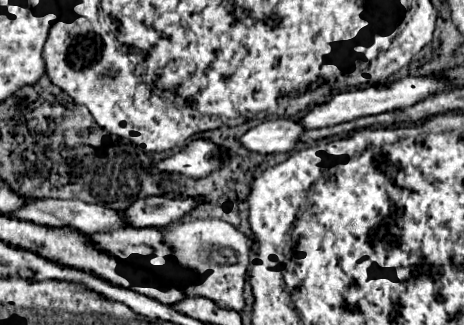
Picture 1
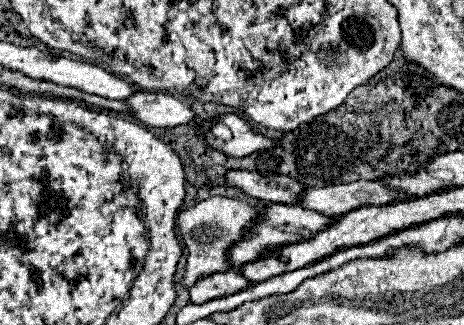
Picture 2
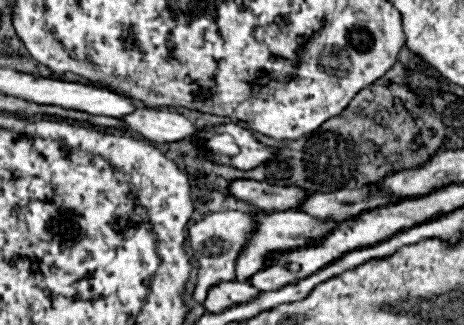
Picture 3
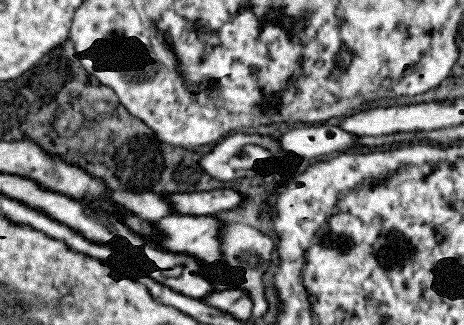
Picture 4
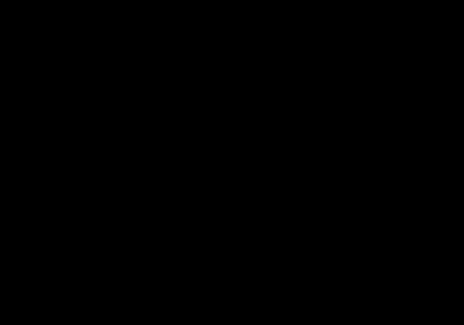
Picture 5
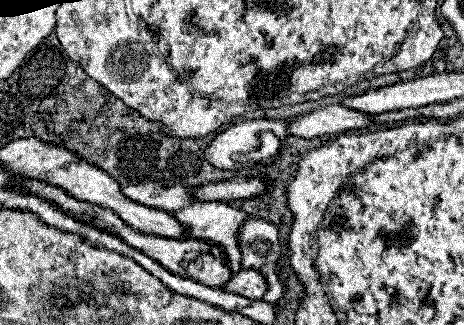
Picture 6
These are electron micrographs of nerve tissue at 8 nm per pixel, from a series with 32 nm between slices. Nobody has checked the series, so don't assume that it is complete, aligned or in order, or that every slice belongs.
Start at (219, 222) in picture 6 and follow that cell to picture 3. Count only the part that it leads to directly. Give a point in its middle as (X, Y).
(285, 230)

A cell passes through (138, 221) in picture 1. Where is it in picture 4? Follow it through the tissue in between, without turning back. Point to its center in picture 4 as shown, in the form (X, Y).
(211, 203)

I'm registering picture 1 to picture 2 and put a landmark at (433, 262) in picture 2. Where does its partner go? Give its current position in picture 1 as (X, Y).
(0, 277)

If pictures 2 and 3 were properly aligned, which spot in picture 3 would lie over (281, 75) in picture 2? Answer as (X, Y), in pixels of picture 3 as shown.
(285, 85)

